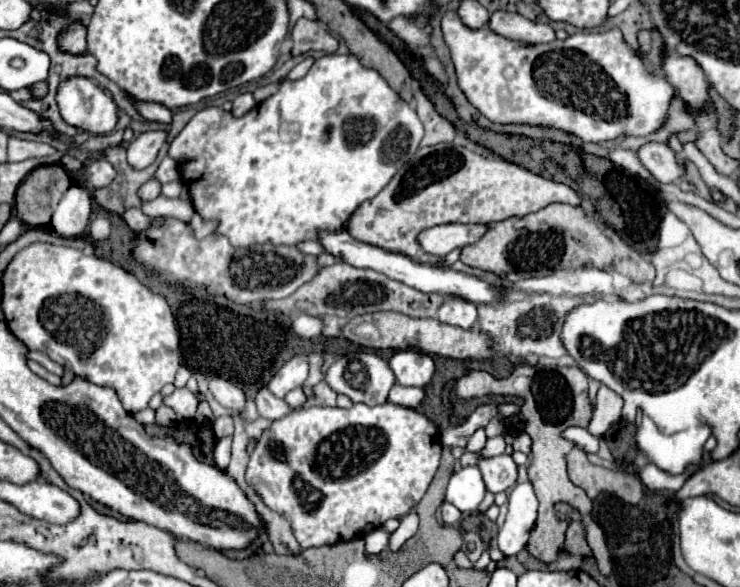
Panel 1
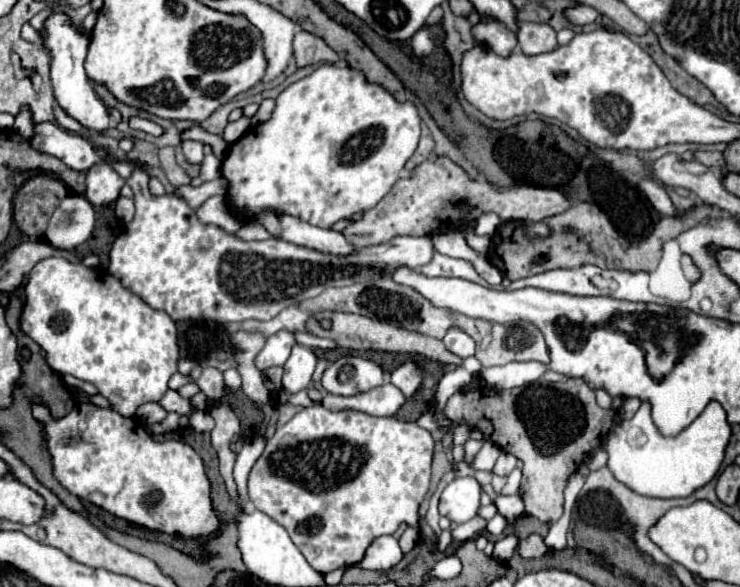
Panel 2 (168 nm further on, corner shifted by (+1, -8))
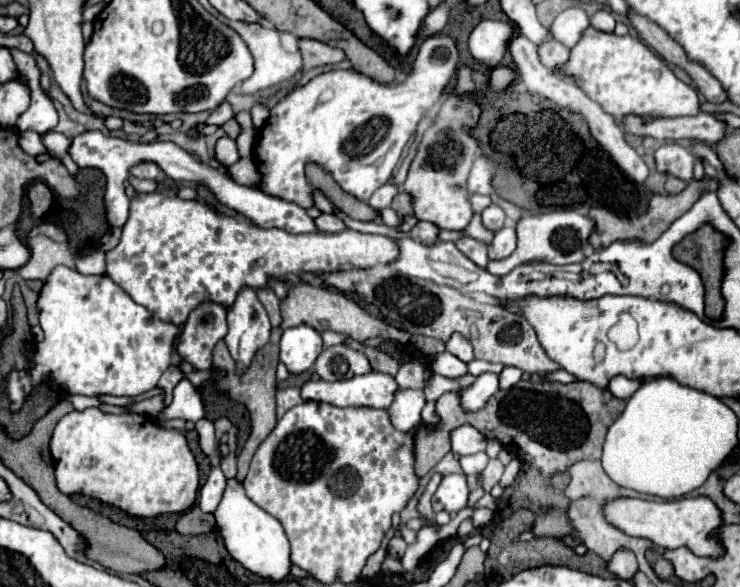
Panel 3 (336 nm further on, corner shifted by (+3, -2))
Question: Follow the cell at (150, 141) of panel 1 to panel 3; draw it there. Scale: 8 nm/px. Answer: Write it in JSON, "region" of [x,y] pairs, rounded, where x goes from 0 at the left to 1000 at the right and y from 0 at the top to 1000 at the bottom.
{"region":[[[182,330],[164,412],[145,429],[145,470],[215,545],[247,555],[255,532],[277,511],[309,525],[331,484],[347,494],[361,487],[364,474],[434,474],[453,463],[461,450],[499,457],[523,450],[531,436],[536,436],[536,416],[523,402],[491,399],[472,388],[455,399],[391,399],[377,388],[358,392],[323,368],[299,368],[272,344],[245,337],[218,341],[218,334],[207,330]]]}

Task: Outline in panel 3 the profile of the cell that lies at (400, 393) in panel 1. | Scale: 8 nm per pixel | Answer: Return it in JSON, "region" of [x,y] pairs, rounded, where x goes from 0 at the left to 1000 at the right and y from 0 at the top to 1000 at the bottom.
{"region":[[[501,630],[493,641],[480,641],[461,651],[418,647],[409,654],[407,678],[423,685],[442,685],[450,692],[499,692],[499,695],[526,695],[536,651],[526,637]]]}

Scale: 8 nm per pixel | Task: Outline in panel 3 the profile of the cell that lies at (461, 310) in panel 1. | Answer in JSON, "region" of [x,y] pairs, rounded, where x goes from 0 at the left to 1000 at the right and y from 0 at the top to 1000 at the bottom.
{"region":[[[612,569],[609,579],[607,579],[601,589],[604,589],[604,596],[607,596],[612,606],[618,606],[620,613],[626,613],[626,617],[636,617],[636,613],[639,613],[639,593],[636,593],[634,579],[628,579],[626,572]]]}

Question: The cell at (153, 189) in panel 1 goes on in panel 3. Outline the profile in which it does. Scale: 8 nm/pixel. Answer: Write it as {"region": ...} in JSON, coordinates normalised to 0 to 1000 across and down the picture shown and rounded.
{"region":[[[191,276],[174,290],[177,300],[182,303],[199,303],[199,307],[212,307],[218,300],[218,286],[209,276]]]}

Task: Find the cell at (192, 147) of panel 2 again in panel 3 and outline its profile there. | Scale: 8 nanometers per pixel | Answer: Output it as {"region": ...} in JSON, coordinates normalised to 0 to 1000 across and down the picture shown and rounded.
{"region":[[[301,174],[295,184],[286,189],[277,210],[299,215],[307,208],[309,201],[315,199],[316,194],[312,177],[309,177],[309,174]]]}

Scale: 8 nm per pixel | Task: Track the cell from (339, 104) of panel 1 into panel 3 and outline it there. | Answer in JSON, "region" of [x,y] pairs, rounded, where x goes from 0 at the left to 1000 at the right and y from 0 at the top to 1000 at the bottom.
{"region":[[[588,58],[566,75],[564,102],[558,106],[555,126],[550,126],[545,143],[512,143],[480,119],[447,119],[423,133],[418,143],[399,150],[380,174],[374,174],[374,181],[366,184],[366,198],[358,208],[358,221],[353,218],[345,245],[342,266],[355,300],[355,327],[399,344],[407,354],[423,351],[420,317],[415,313],[409,290],[415,276],[426,276],[434,279],[442,293],[447,293],[450,307],[466,327],[482,334],[485,341],[499,341],[501,330],[526,307],[550,239],[555,235],[555,228],[561,228],[561,218],[572,194],[599,167],[601,150],[618,123],[618,106],[618,72],[609,61]]]}

